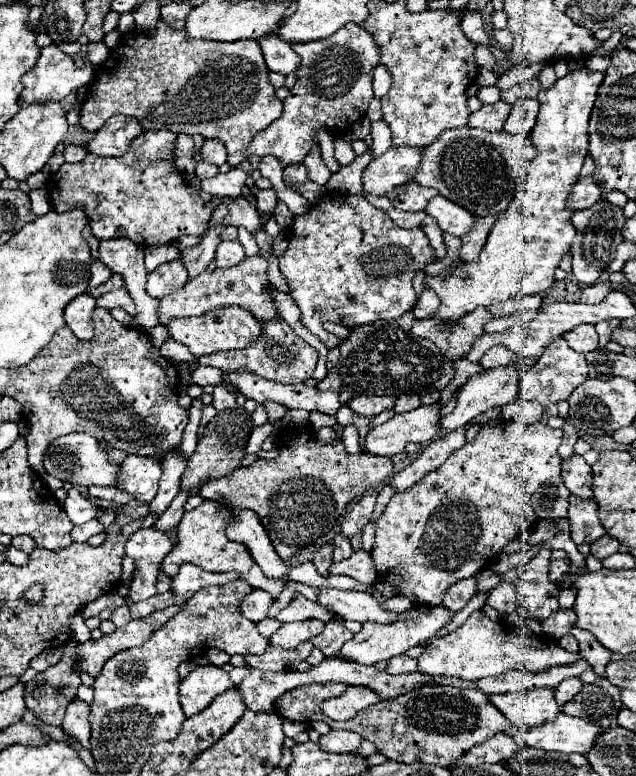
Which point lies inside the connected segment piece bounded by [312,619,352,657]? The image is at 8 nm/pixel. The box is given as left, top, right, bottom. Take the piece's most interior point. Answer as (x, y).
(335, 635)

